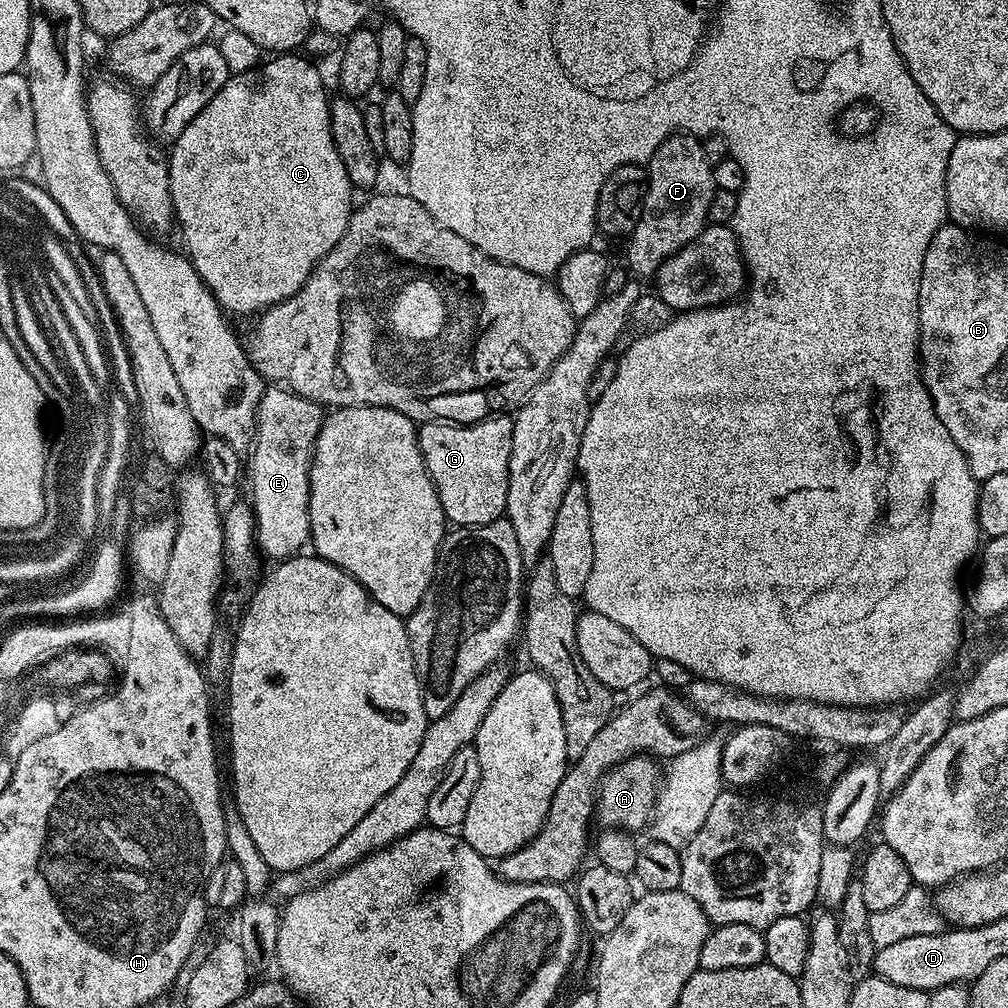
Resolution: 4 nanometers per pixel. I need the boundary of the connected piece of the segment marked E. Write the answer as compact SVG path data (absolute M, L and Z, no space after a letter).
M283 386L265 387L256 411L256 435L246 456L246 484L248 480L252 491L250 503L256 516L256 542L265 557L286 560L309 543L310 466L325 415L321 405L296 392L289 392Z

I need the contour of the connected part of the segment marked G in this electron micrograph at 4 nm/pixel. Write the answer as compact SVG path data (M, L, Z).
M492 414L475 424L424 422L419 425L422 458L438 490L445 521L476 528L505 515L512 422L511 415Z

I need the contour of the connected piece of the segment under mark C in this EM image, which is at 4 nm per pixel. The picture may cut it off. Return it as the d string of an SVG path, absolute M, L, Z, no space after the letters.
M276 54L265 62L261 68L252 68L249 72L229 75L228 81L206 102L206 106L196 115L194 122L182 130L182 134L171 141L168 157L168 181L172 191L172 210L175 223L180 224L184 235L186 255L192 261L194 270L202 282L212 291L212 296L225 313L252 312L259 313L272 304L282 302L295 294L310 278L320 259L328 253L342 238L348 220L354 211L352 195L354 189L350 178L346 178L346 166L338 158L338 149L334 146L334 134L330 134L330 92L324 89L324 80L320 72L311 64L311 59L300 54Z

